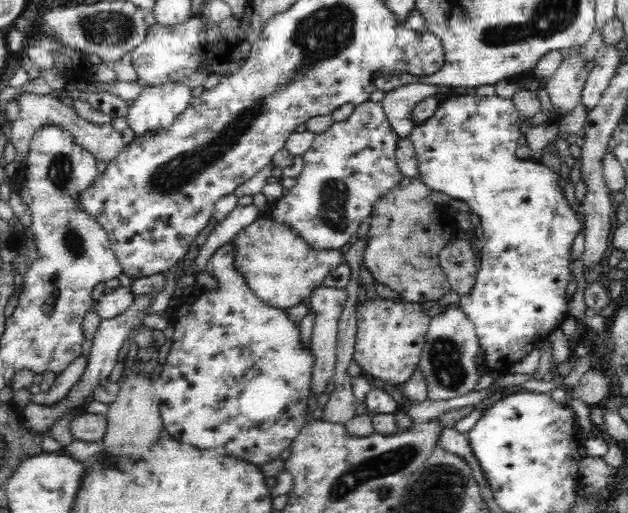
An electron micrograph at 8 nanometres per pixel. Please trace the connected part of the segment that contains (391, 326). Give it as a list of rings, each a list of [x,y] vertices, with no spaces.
[[[379,297],[357,304],[356,310],[354,359],[363,372],[389,385],[401,387],[409,380],[420,361],[423,340],[430,324],[430,317],[425,314],[426,309],[419,303],[405,300],[389,301]]]

